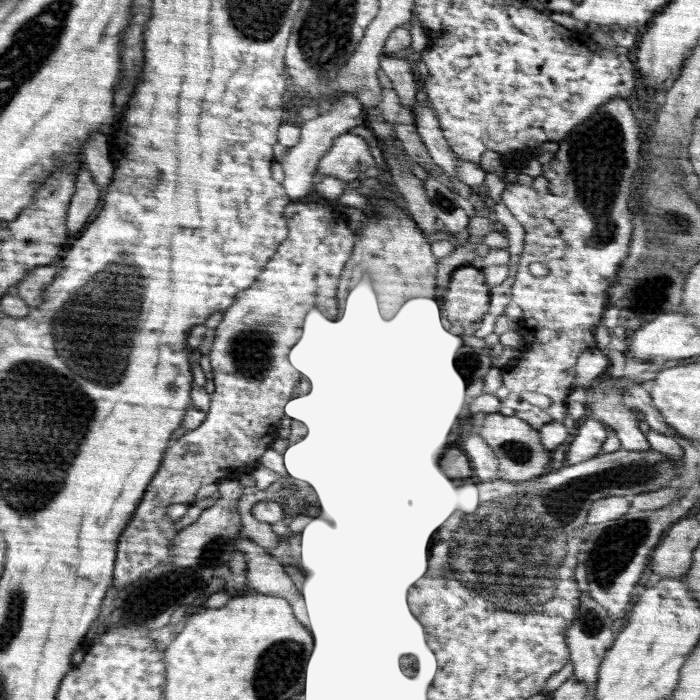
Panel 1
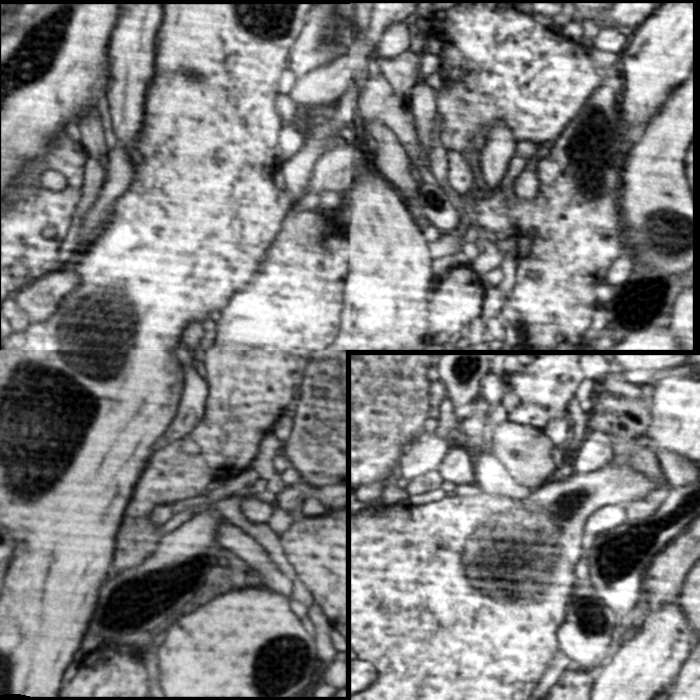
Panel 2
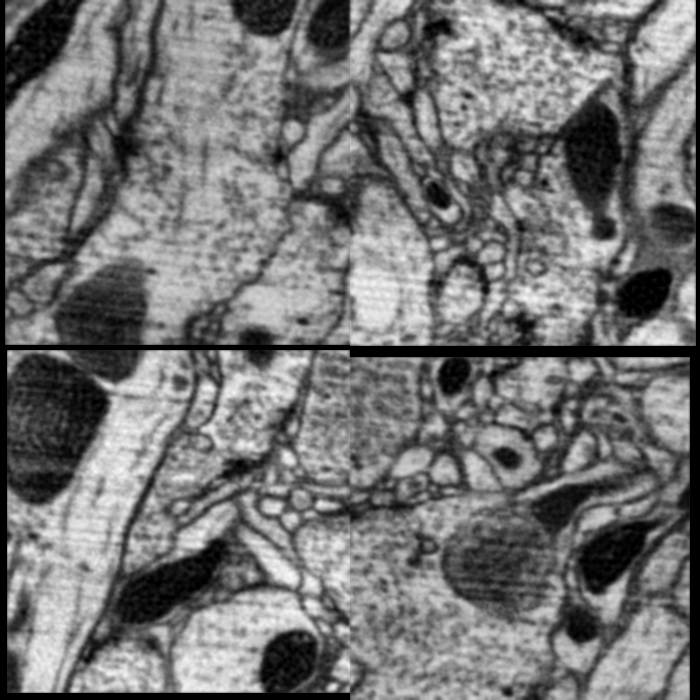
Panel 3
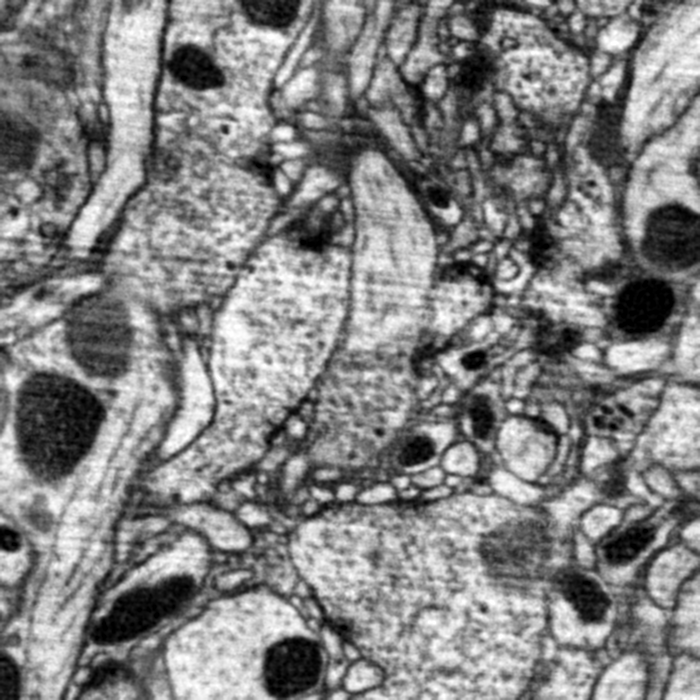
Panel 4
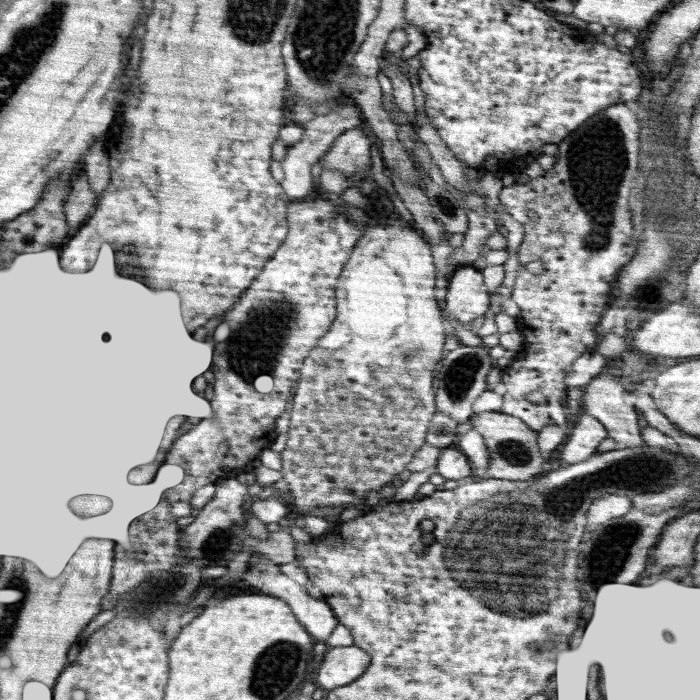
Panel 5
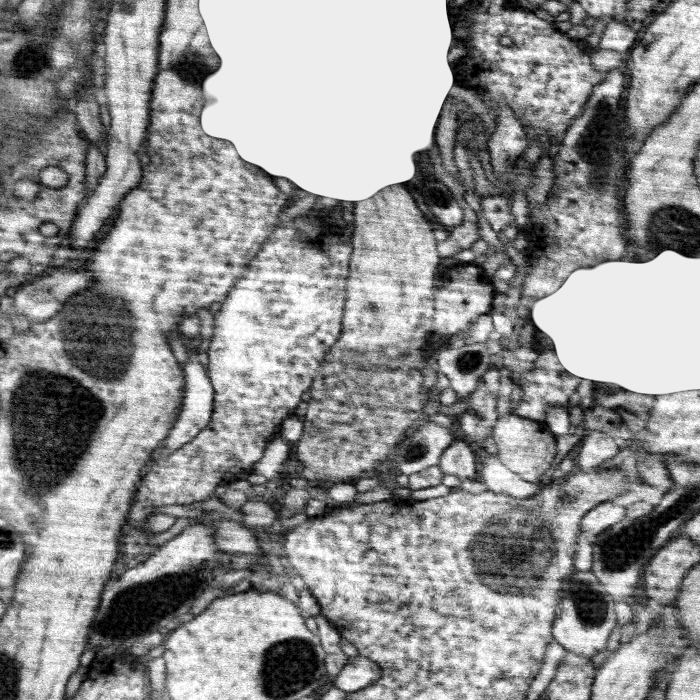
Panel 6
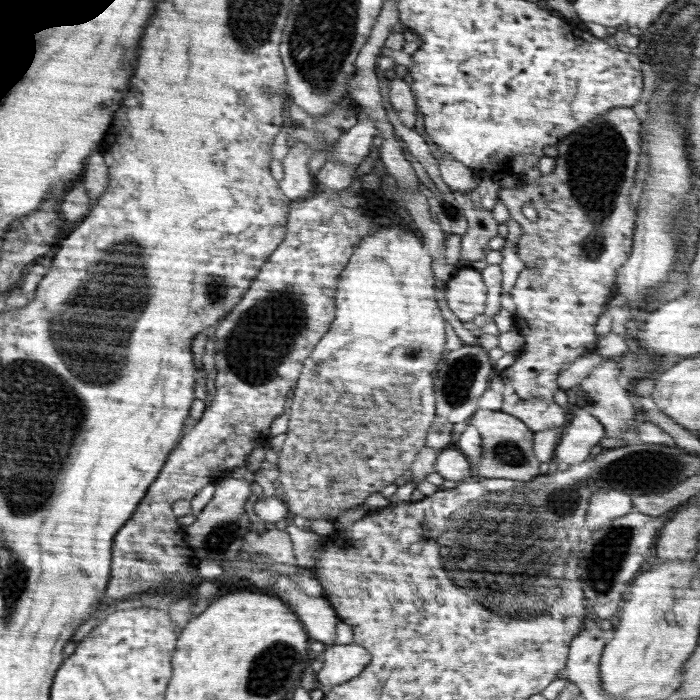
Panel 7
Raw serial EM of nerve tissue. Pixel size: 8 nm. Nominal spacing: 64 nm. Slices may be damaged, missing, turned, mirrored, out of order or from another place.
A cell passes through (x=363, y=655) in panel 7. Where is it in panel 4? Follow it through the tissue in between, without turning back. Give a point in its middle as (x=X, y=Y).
(x=361, y=676)

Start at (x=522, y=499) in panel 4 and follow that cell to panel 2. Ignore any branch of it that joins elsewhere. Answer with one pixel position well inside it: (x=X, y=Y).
(x=491, y=476)

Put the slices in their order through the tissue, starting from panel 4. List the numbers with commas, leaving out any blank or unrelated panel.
4, 6, 2, 3, 1, 5, 7

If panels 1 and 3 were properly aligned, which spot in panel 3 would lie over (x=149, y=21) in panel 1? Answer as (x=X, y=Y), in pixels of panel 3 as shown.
(x=153, y=15)

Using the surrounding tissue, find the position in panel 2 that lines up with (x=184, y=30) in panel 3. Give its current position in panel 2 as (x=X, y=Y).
(x=181, y=40)

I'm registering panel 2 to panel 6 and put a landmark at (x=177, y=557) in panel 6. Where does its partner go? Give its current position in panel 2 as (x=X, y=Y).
(x=172, y=554)

